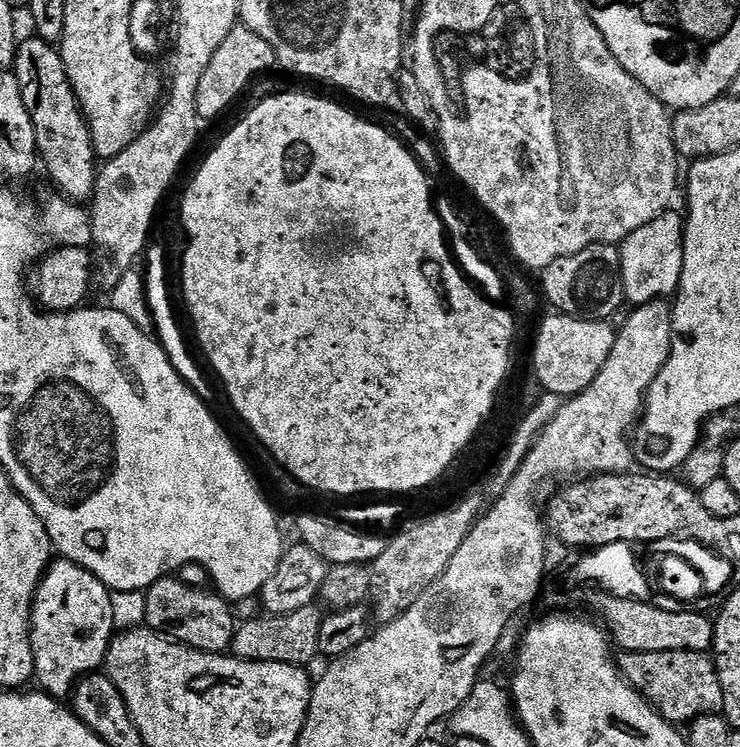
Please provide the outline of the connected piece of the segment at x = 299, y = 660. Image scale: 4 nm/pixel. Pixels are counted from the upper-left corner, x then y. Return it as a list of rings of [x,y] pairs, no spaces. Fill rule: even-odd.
[[[315,603],[308,604],[293,612],[274,616],[260,614],[257,620],[248,620],[236,629],[236,637],[232,640],[231,655],[243,660],[257,660],[258,662],[286,662],[308,666],[312,659],[317,659],[318,630],[322,619],[322,612],[316,609]]]

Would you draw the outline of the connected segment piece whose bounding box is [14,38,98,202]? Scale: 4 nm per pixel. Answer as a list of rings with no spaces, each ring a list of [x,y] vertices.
[[[39,38],[21,39],[16,49],[14,75],[22,90],[22,102],[26,102],[26,110],[30,114],[30,122],[34,122],[36,135],[36,151],[42,161],[42,168],[48,171],[50,179],[56,183],[55,191],[73,202],[91,201],[96,190],[96,174],[98,157],[94,150],[92,135],[88,129],[88,121],[80,111],[80,104],[72,89],[70,78],[66,74],[66,66],[62,62],[59,51],[49,41]]]

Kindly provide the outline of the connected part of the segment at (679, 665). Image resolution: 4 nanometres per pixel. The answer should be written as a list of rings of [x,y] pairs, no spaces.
[[[626,652],[618,656],[621,674],[648,699],[658,715],[673,726],[687,725],[700,716],[719,713],[724,707],[722,686],[711,655],[703,652]]]

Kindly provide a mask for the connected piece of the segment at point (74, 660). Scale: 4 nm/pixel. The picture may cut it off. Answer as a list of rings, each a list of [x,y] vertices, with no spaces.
[[[63,558],[50,562],[36,591],[32,604],[32,653],[36,667],[35,683],[48,695],[68,698],[76,681],[104,668],[104,659],[117,627],[114,620],[111,591],[95,574]]]

